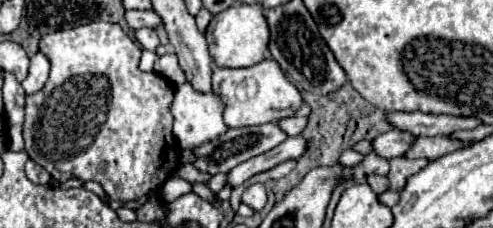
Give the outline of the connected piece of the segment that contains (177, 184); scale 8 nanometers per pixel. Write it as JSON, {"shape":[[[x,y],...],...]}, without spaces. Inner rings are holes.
{"shape":[[[170,176],[162,185],[162,192],[164,200],[170,203],[178,197],[192,192],[192,184],[180,177]]]}

